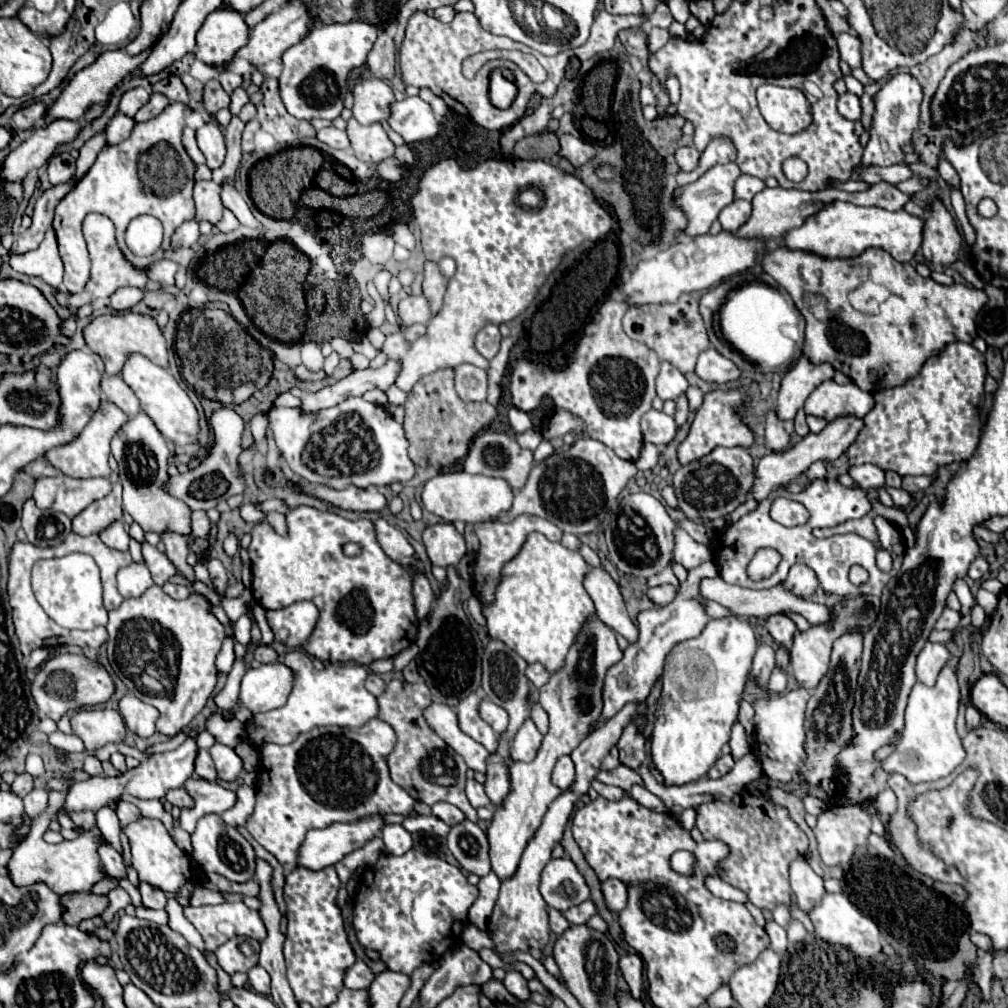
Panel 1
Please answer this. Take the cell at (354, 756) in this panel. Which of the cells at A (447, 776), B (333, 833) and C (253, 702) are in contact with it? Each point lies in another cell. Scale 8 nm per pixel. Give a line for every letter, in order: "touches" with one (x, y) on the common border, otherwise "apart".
A: touches (387, 756)
B: touches (332, 823)
C: apart

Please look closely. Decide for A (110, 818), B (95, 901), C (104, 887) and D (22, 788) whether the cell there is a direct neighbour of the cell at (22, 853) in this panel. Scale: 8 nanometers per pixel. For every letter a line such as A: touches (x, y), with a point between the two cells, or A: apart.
A: touches (101, 834)
B: touches (75, 892)
C: touches (97, 881)
D: apart

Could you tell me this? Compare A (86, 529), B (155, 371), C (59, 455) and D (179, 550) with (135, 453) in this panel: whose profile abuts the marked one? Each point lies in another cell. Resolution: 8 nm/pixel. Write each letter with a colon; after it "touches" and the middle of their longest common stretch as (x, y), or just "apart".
A: touches (122, 493)
B: touches (155, 426)
C: touches (115, 434)
D: touches (175, 531)

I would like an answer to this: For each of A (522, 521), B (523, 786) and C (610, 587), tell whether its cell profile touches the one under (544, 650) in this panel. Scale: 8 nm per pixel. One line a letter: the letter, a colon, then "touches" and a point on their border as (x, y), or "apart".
A: touches (513, 557)
B: touches (573, 642)
C: touches (587, 591)

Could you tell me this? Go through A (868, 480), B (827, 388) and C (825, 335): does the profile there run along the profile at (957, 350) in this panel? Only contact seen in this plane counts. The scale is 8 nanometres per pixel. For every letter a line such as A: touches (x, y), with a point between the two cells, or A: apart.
A: touches (869, 463)
B: touches (872, 407)
C: touches (922, 365)

